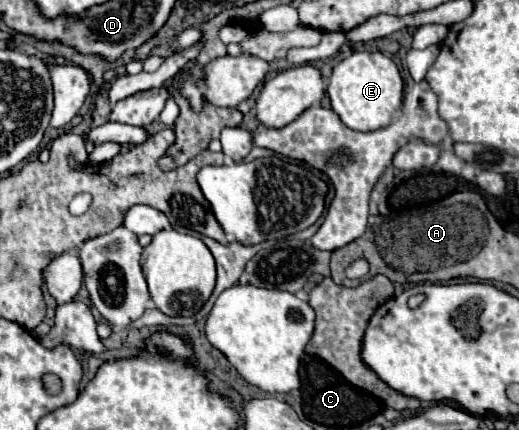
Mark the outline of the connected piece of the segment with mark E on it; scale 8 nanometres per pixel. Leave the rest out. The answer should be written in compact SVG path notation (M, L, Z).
M352 52L348 58L340 60L330 76L328 96L332 100L332 110L340 120L352 130L378 130L392 122L394 112L402 106L404 82L400 78L398 66L382 52Z

